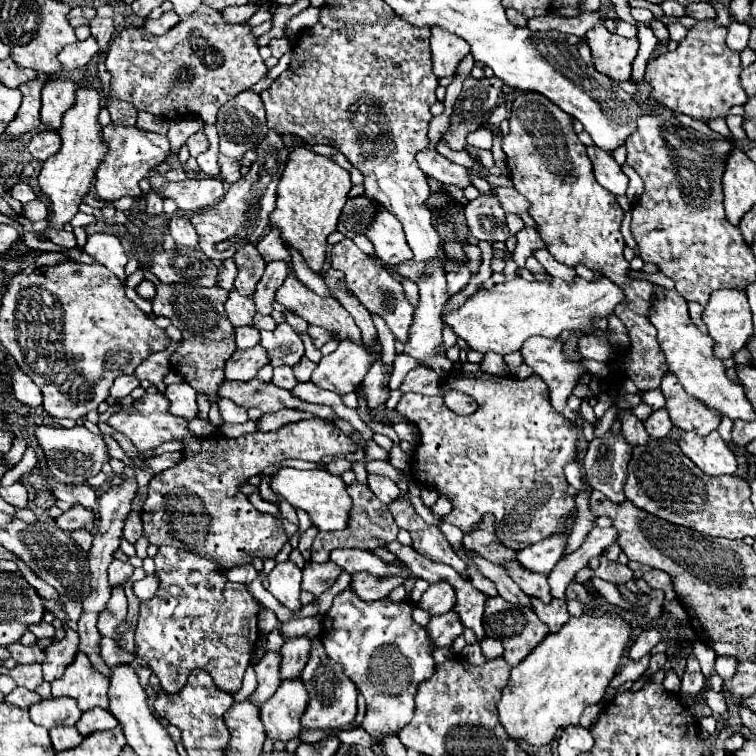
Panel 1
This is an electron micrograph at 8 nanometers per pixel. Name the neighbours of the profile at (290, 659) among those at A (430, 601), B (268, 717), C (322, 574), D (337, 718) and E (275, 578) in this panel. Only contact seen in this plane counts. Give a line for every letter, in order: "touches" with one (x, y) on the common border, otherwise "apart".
A: apart
B: touches (291, 679)
C: apart
D: touches (308, 658)
E: apart

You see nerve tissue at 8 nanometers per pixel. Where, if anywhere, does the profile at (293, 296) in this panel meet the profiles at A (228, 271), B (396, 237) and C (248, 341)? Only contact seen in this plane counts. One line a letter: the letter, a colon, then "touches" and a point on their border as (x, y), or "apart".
A: apart
B: apart
C: apart

